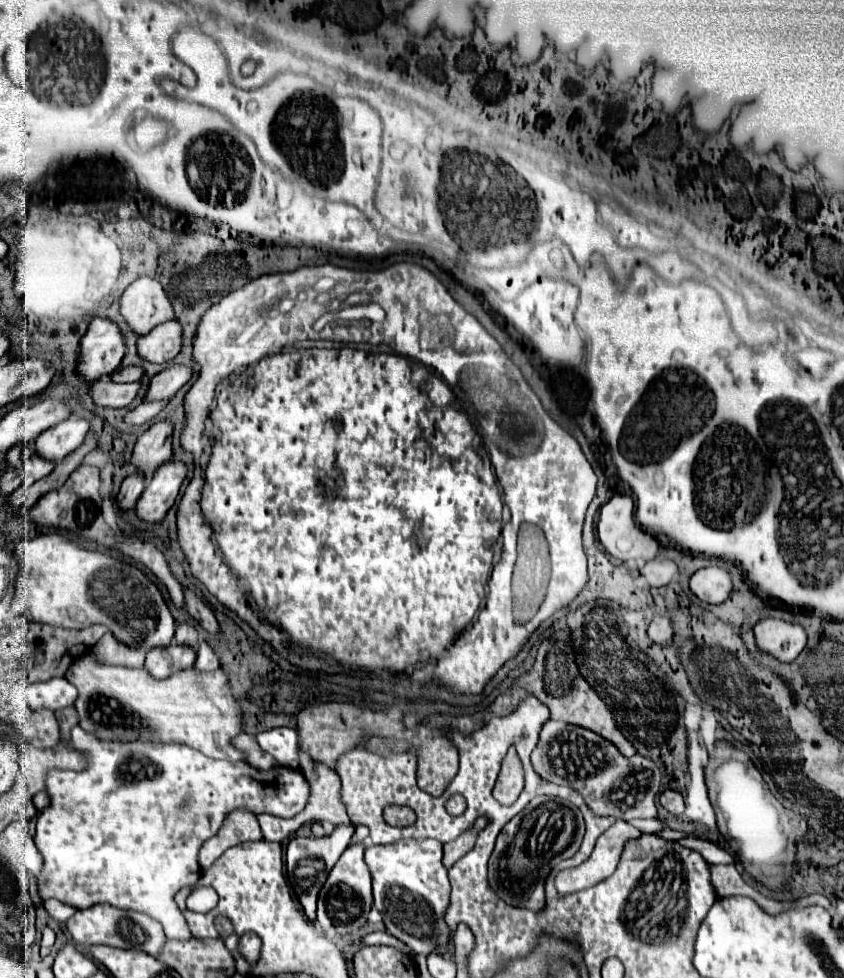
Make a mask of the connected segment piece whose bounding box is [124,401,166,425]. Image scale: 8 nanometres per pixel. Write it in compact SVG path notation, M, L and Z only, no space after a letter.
M160 401L160 403L150 403L150 405L138 405L134 409L130 409L126 415L124 415L124 421L130 423L130 425L144 425L146 421L150 421L152 417L156 417L162 409L164 409L166 401Z

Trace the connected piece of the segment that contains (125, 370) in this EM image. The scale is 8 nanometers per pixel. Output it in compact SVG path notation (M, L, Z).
M120 367L112 373L112 381L114 383L132 383L132 381L140 381L142 377L142 367Z

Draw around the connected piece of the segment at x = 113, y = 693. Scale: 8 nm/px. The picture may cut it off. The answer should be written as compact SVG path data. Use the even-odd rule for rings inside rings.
M82 655L70 665L66 679L78 689L74 703L80 717L78 725L98 739L168 741L194 747L212 759L240 761L240 753L230 745L230 739L240 731L240 707L232 697L232 687L222 667L214 673L196 673L190 667L158 681L144 667L114 667Z

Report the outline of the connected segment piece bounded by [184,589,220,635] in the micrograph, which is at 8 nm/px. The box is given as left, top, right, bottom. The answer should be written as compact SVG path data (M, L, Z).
M184 589L184 595L186 595L186 609L188 613L200 623L202 629L206 629L210 635L218 635L220 629L218 629L218 621L212 613L212 609L208 605L204 605L192 591L186 591Z

